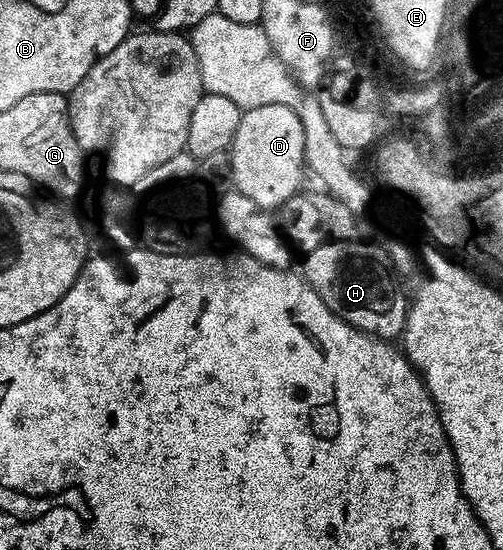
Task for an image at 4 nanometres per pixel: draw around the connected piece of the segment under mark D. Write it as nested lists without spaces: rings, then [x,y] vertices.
[[[270,104],[250,109],[245,116],[245,136],[253,174],[253,196],[263,206],[287,204],[303,188],[307,176],[309,133],[298,113],[289,106]]]

